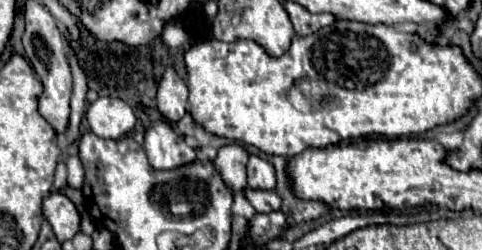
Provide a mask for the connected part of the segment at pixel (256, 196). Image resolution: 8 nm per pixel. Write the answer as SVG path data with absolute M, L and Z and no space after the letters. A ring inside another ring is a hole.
M245 188L245 196L251 202L251 206L257 212L271 212L271 210L279 210L281 208L281 200L275 192L269 190L253 190L253 188Z

